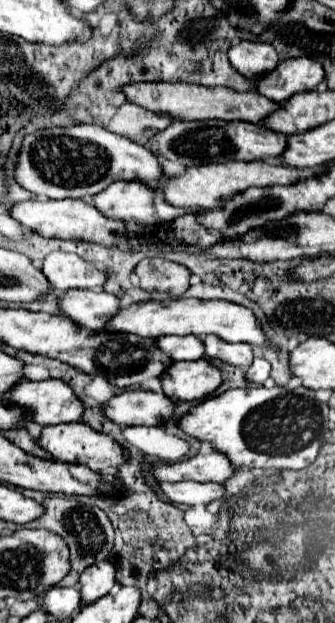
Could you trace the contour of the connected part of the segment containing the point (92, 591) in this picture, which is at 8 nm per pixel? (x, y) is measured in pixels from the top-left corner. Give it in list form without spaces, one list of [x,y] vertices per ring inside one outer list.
[[[102,560],[84,570],[80,578],[80,594],[84,594],[84,604],[90,604],[106,596],[116,586],[116,564]]]

